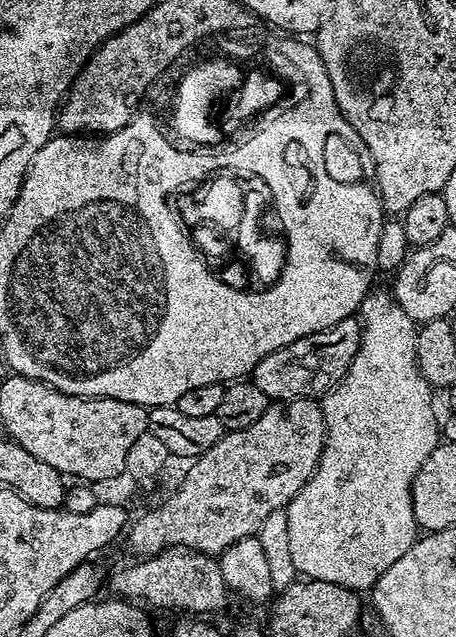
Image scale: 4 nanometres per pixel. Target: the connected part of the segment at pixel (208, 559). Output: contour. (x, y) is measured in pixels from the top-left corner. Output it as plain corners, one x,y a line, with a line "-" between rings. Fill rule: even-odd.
167,548
162,551
161,554
151,554
149,556
143,557
141,560
134,560
138,562
134,562
131,566
126,566
123,570
118,570
114,575
109,575
108,578
108,586
110,584
111,588
114,590
113,593
117,595
119,599
129,600
134,604
146,604
142,602
148,602
152,606
163,606
164,609
170,610
191,610
191,615
194,616
210,616
206,614
218,614
222,609
225,608
226,605
229,604
230,598
232,599
231,591
227,590
226,585
224,584
224,580
222,579
222,573
220,572
220,568
218,567
217,557
211,556
209,554
201,554
200,552
196,552
195,550
183,550
181,548

